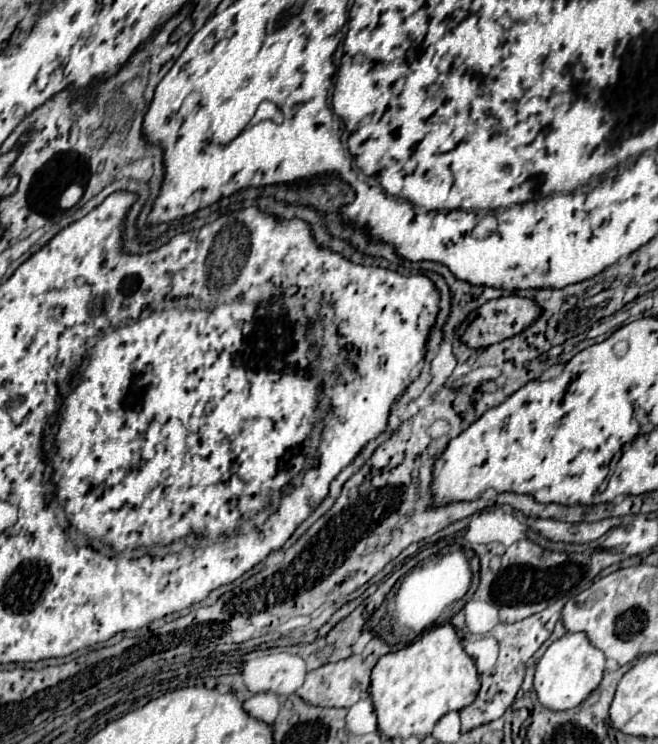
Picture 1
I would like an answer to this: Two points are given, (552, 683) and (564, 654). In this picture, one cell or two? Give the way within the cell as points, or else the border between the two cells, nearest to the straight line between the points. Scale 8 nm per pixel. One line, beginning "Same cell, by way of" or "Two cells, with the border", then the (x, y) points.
Same cell, by way of (561, 669)

